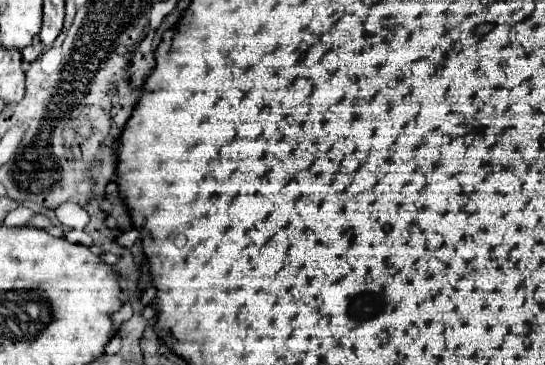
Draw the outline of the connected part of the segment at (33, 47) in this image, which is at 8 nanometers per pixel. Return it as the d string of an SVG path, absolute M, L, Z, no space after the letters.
M34 37L32 39L32 43L28 45L28 47L24 47L22 49L22 57L24 57L24 63L32 63L40 53L44 51L44 47L42 47L42 41L38 39L38 37Z

